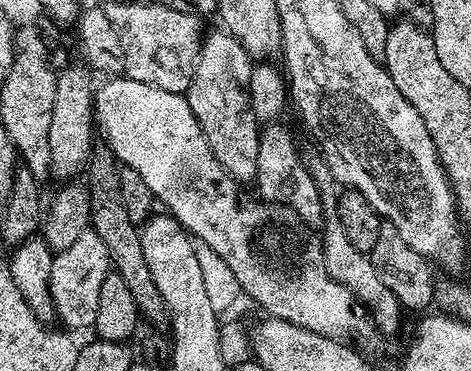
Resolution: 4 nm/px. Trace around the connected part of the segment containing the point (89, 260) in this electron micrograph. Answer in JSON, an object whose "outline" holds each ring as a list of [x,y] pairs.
{"outline":[[[90,228],[84,230],[70,248],[53,253],[48,291],[52,297],[55,317],[58,322],[60,318],[61,327],[69,326],[64,327],[69,331],[91,331],[95,327],[98,316],[98,292],[102,292],[102,280],[106,280],[111,270],[112,261],[106,252],[106,244],[102,244],[98,232]]]}

